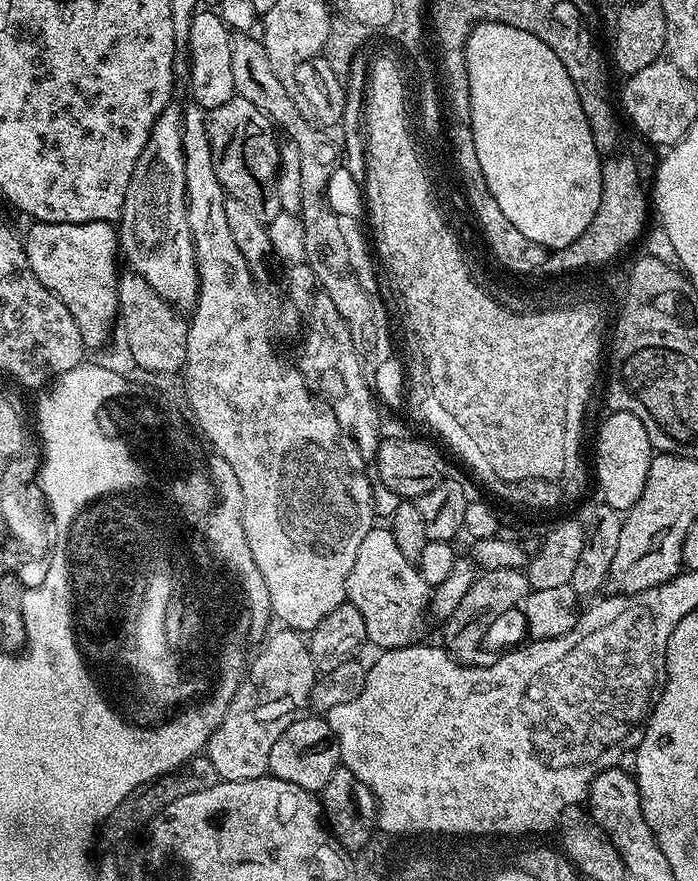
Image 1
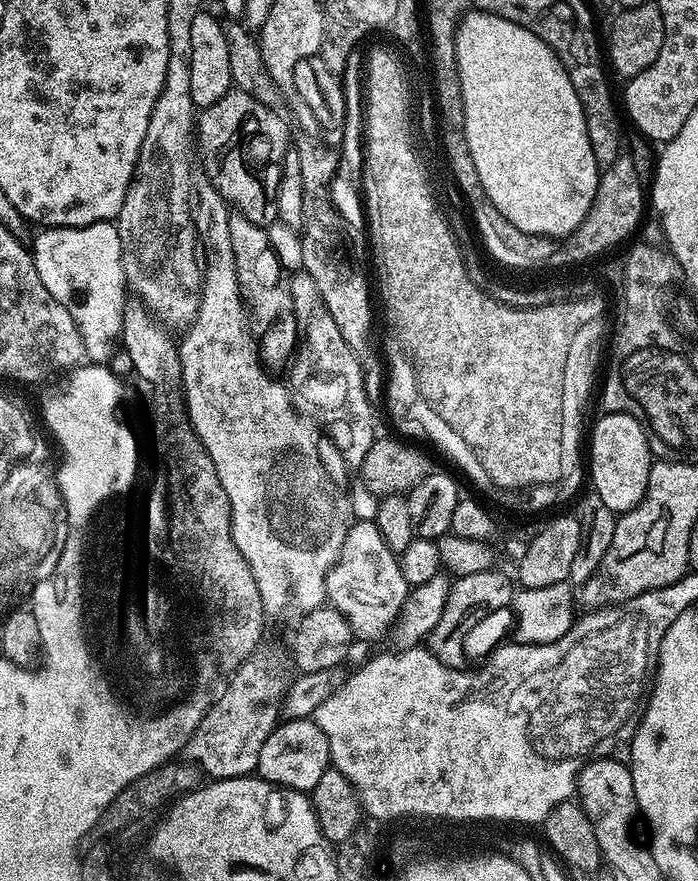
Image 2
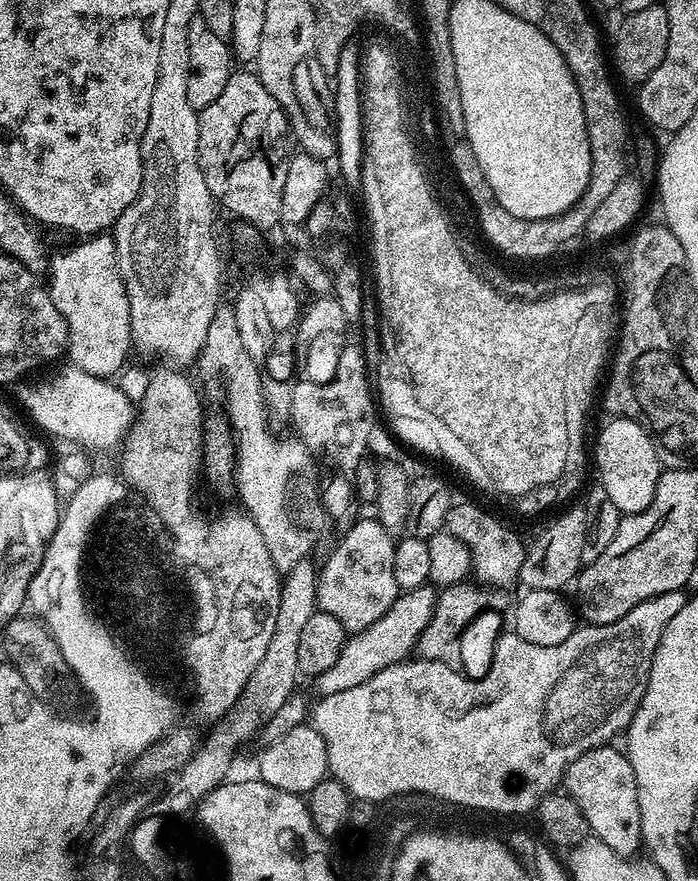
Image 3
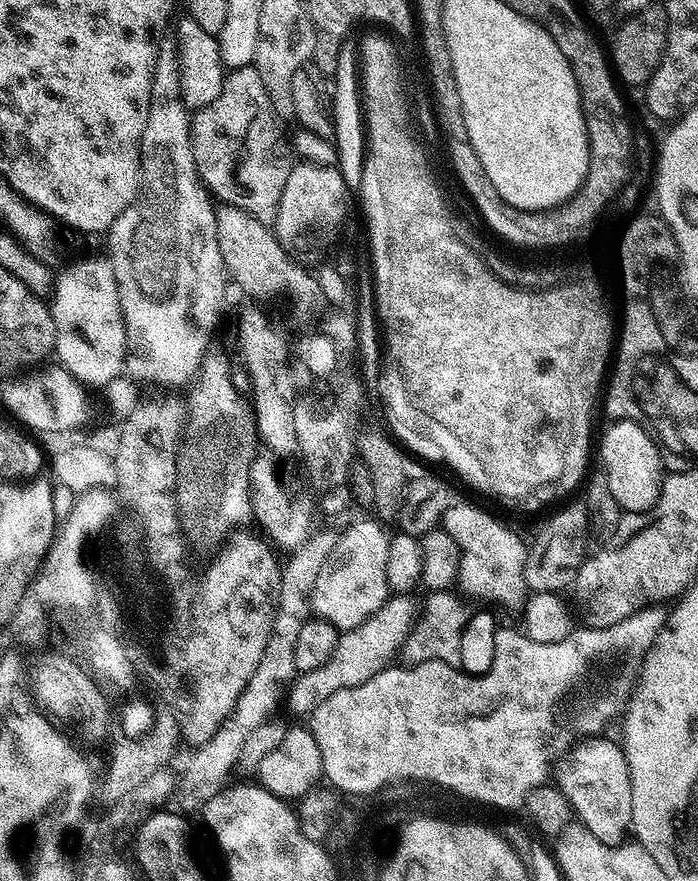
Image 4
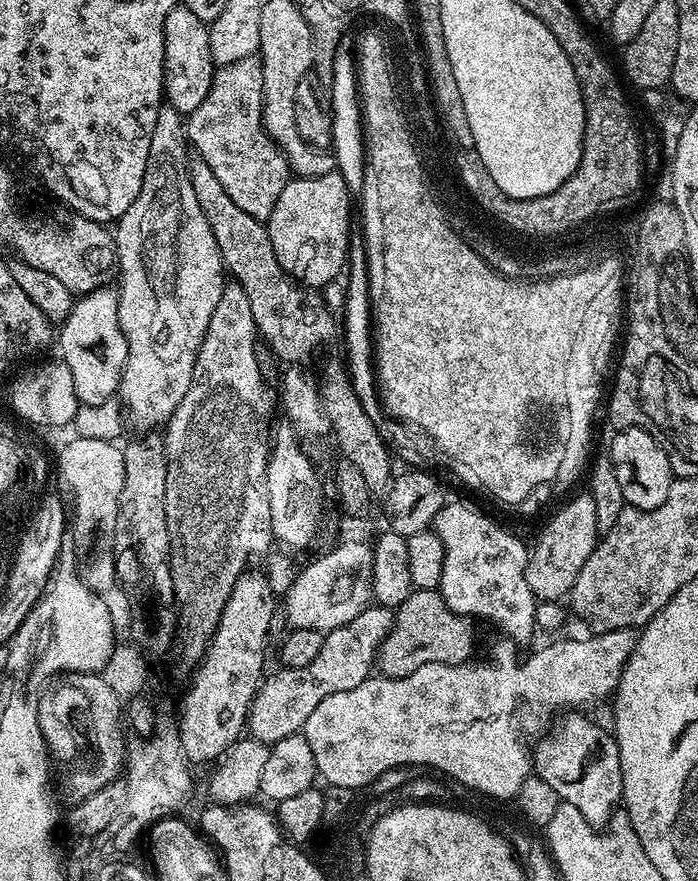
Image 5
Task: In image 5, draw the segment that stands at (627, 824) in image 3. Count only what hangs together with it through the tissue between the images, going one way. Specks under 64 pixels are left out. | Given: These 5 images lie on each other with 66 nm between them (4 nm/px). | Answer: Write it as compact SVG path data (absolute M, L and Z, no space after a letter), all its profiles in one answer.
M568 714L564 718L552 736L542 737L537 744L535 741L531 753L535 775L548 783L563 803L578 809L588 824L607 825L612 807L621 803L624 791L616 737L609 729L607 732L594 721L587 720L584 714Z

